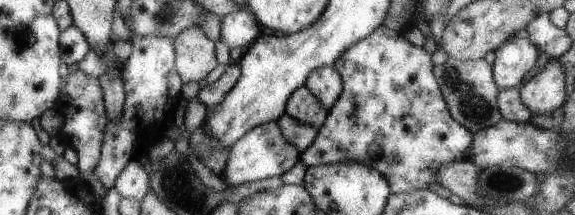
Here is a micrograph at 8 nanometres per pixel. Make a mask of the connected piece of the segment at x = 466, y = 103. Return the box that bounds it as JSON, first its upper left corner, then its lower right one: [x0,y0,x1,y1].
[434,58,502,133]

